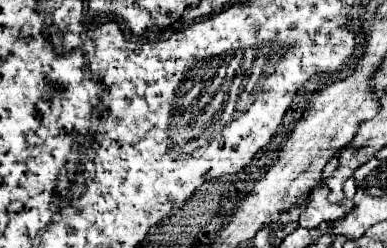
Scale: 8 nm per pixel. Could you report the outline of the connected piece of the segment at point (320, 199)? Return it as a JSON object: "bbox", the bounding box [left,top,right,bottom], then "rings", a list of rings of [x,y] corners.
{"bbox":[298,186,354,228],"rings":[[[316,186],[310,194],[310,202],[306,212],[302,214],[302,218],[298,220],[298,224],[302,228],[318,228],[322,222],[334,222],[338,220],[342,214],[350,212],[354,204],[351,200],[344,199],[338,204],[332,204],[328,200],[328,186]]]}

